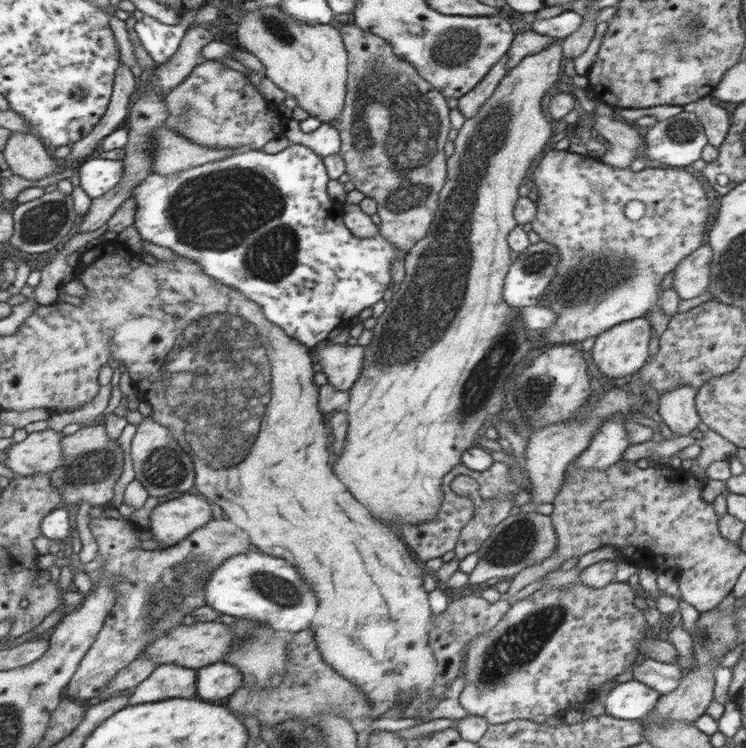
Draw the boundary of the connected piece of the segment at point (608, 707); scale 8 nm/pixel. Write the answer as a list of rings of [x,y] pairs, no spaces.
[[[632,678],[617,683],[601,702],[605,707],[604,714],[623,720],[635,720],[646,716],[657,704],[660,696],[658,691]]]

